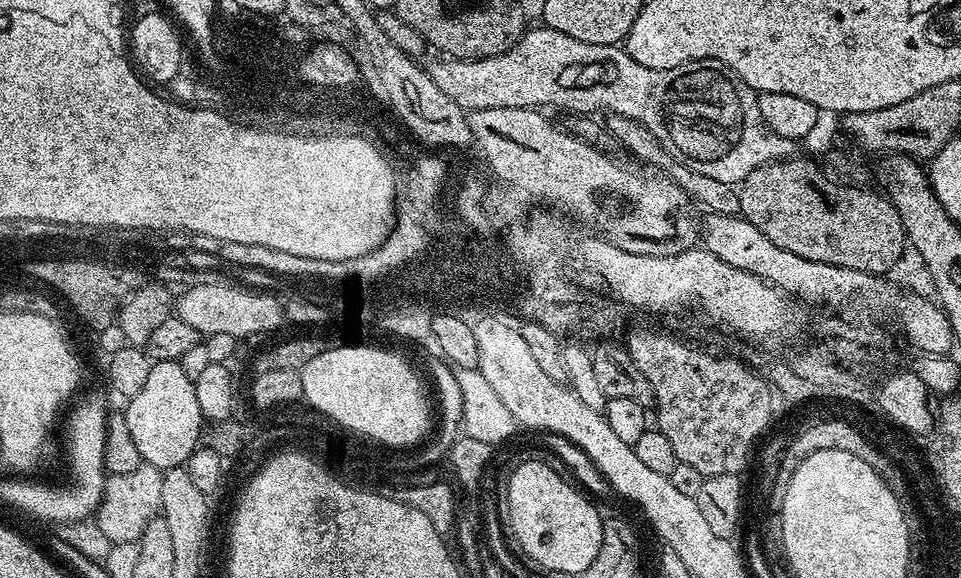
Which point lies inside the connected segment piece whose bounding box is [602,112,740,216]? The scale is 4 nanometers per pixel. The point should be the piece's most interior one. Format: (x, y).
(718, 198)

